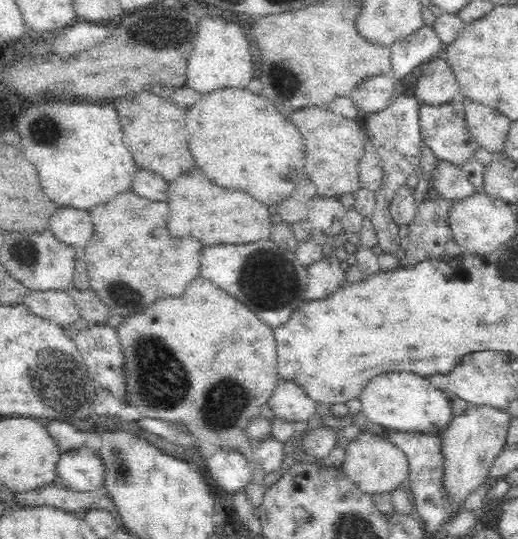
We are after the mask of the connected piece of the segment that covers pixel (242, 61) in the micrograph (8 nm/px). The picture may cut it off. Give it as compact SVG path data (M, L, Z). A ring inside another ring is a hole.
M201 18L201 28L197 36L191 58L188 62L187 84L197 92L211 92L215 88L245 88L255 78L257 66L253 60L251 42L237 22L227 22L225 18Z

